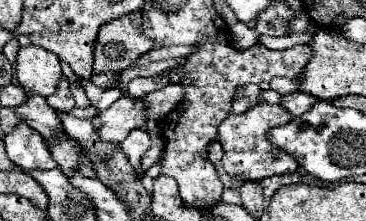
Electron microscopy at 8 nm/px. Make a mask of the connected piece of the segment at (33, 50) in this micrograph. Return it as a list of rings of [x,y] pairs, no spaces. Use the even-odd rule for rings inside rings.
[[[23,46],[17,54],[17,78],[27,94],[51,96],[61,80],[59,58],[41,46]]]

